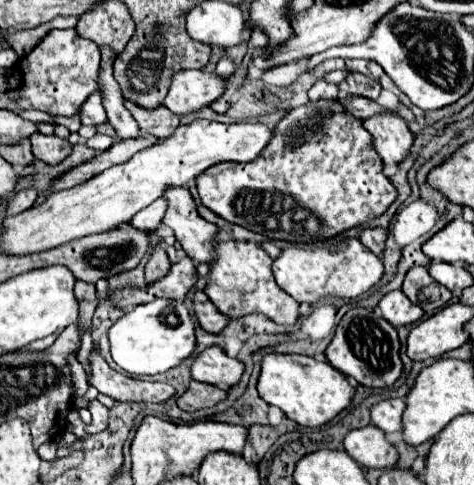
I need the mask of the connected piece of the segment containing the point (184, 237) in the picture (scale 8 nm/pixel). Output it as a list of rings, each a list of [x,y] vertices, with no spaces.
[[[169,188],[165,192],[169,202],[163,224],[173,228],[175,238],[181,242],[183,250],[195,262],[211,264],[215,256],[215,240],[219,228],[197,214],[197,206],[187,188]]]

